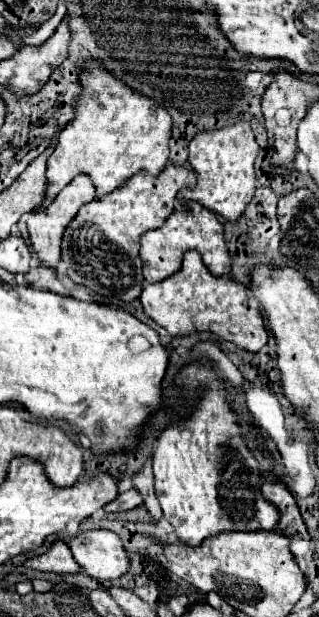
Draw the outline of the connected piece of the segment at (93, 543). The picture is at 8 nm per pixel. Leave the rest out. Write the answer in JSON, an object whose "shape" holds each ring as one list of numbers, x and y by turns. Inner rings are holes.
{"shape":[[106,529,82,531,68,541,76,563,94,579,108,581,122,577,128,567,128,555,120,537]]}

